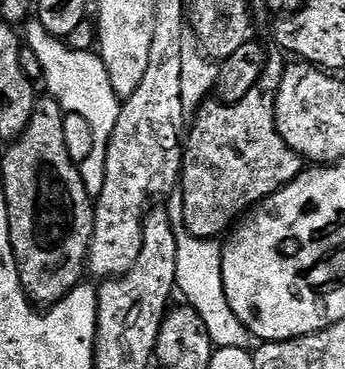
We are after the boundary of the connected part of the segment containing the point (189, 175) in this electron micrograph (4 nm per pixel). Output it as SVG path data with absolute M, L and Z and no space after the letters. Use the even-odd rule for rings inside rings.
M270 47L265 61L265 72L251 90L251 94L247 94L247 98L240 100L236 106L210 107L209 117L201 114L192 121L183 144L179 191L183 194L185 225L197 238L217 240L224 237L246 213L271 194L285 188L303 171L303 158L298 152L291 150L287 142L283 142L275 122L275 102L286 67L287 60L281 49Z

